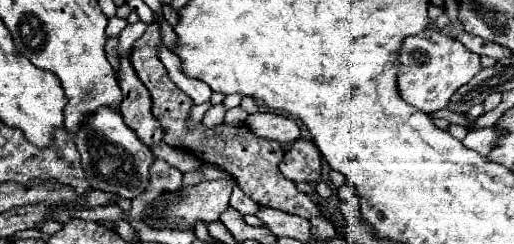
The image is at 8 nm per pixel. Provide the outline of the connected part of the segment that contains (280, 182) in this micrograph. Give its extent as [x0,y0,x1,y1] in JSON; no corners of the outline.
[131,22,323,220]

